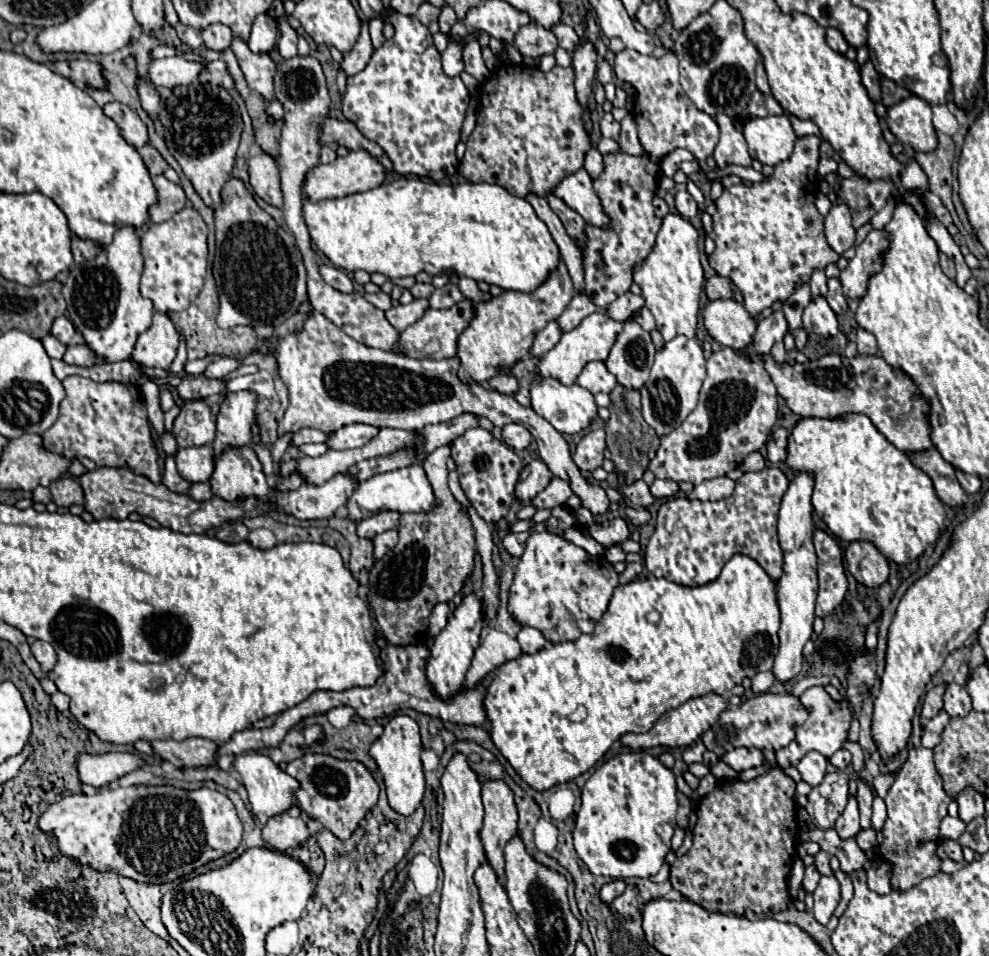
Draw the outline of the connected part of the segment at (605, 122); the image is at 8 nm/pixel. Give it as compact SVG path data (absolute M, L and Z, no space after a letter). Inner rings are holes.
M606 112L604 118L600 120L600 132L602 132L604 138L618 140L618 136L620 136L620 122L616 122L610 112Z

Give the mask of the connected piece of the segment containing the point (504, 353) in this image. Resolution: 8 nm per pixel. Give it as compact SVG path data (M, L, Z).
M560 260L558 268L548 274L548 278L534 292L516 292L504 290L500 296L492 296L490 300L476 302L476 314L470 326L458 336L458 374L462 382L482 384L494 378L500 370L512 368L520 358L524 358L532 346L532 338L540 332L550 320L556 320L564 308L570 304L574 296L572 278Z

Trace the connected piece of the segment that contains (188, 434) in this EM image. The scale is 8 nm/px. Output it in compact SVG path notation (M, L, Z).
M190 400L180 408L178 418L174 420L172 434L178 442L178 448L204 446L214 440L216 424L212 422L212 412L202 400Z

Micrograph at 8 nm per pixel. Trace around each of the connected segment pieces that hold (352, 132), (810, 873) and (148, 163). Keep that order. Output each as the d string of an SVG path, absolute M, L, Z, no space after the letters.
M324 118L324 126L320 128L320 144L332 144L336 142L338 146L346 146L348 150L366 150L368 154L372 154L372 158L380 160L382 158L382 148L364 138L362 132L348 120L336 120L336 118Z
M814 864L808 866L808 868L806 868L806 874L804 874L804 882L802 882L802 884L804 884L804 890L806 890L806 892L814 892L818 880L820 880L820 872L816 870L816 866L814 866Z
M144 144L142 148L138 148L138 154L142 156L142 160L144 160L144 166L148 168L148 172L154 176L154 174L162 174L166 168L168 168L168 164L166 164L166 160L158 154L158 150L156 148L152 148L150 144Z

